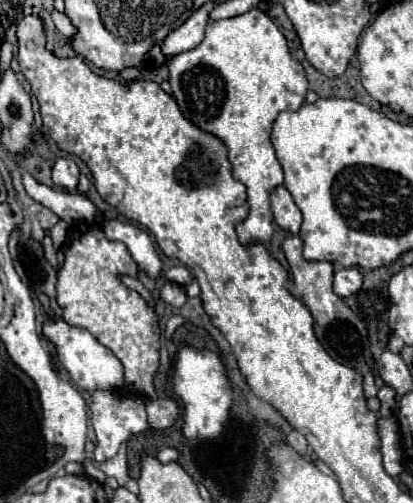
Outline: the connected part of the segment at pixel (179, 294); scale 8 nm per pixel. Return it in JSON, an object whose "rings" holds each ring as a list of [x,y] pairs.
{"rings":[[[166,283],[162,289],[160,289],[160,297],[166,301],[166,303],[170,303],[170,305],[174,305],[174,307],[182,307],[184,303],[186,303],[186,291],[180,287],[180,285],[176,285],[176,283]]]}

